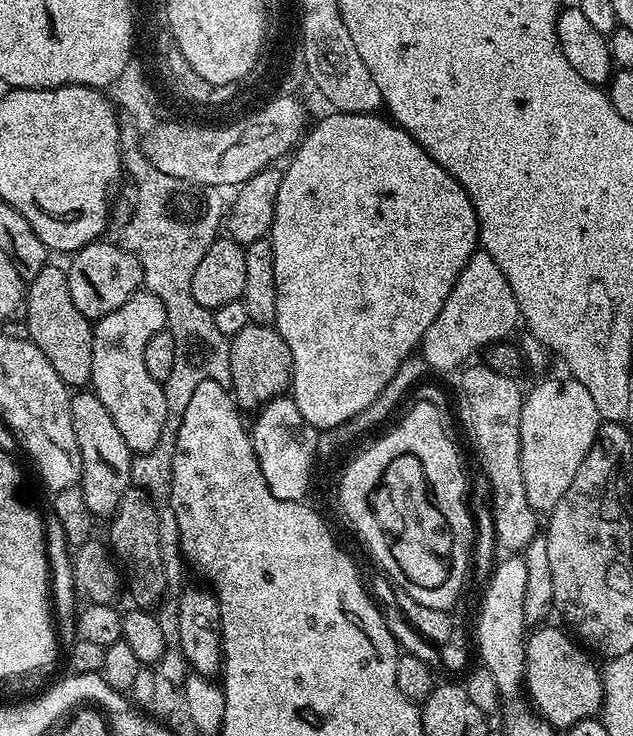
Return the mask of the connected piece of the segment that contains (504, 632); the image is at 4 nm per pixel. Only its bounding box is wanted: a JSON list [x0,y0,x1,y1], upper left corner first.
[474,554,526,697]

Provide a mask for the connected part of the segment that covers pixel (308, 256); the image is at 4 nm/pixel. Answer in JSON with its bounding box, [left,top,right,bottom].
[270,110,480,430]

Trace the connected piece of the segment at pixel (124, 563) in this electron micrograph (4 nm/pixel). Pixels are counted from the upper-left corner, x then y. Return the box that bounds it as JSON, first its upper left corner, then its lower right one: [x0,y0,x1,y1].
[107,486,169,610]

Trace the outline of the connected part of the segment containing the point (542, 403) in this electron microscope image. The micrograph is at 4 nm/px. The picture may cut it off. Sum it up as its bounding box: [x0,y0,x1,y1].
[520,380,602,514]

